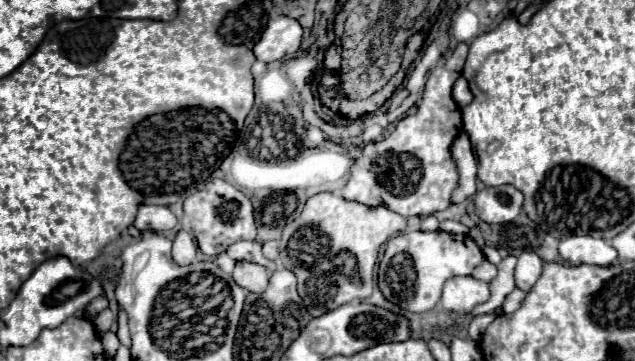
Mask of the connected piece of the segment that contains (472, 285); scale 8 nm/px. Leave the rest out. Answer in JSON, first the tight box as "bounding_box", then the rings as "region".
{"bounding_box":[442,277,490,313],"region":[[[456,277],[448,279],[442,291],[442,307],[454,313],[470,313],[476,305],[490,299],[490,287],[484,281],[474,277]]]}

